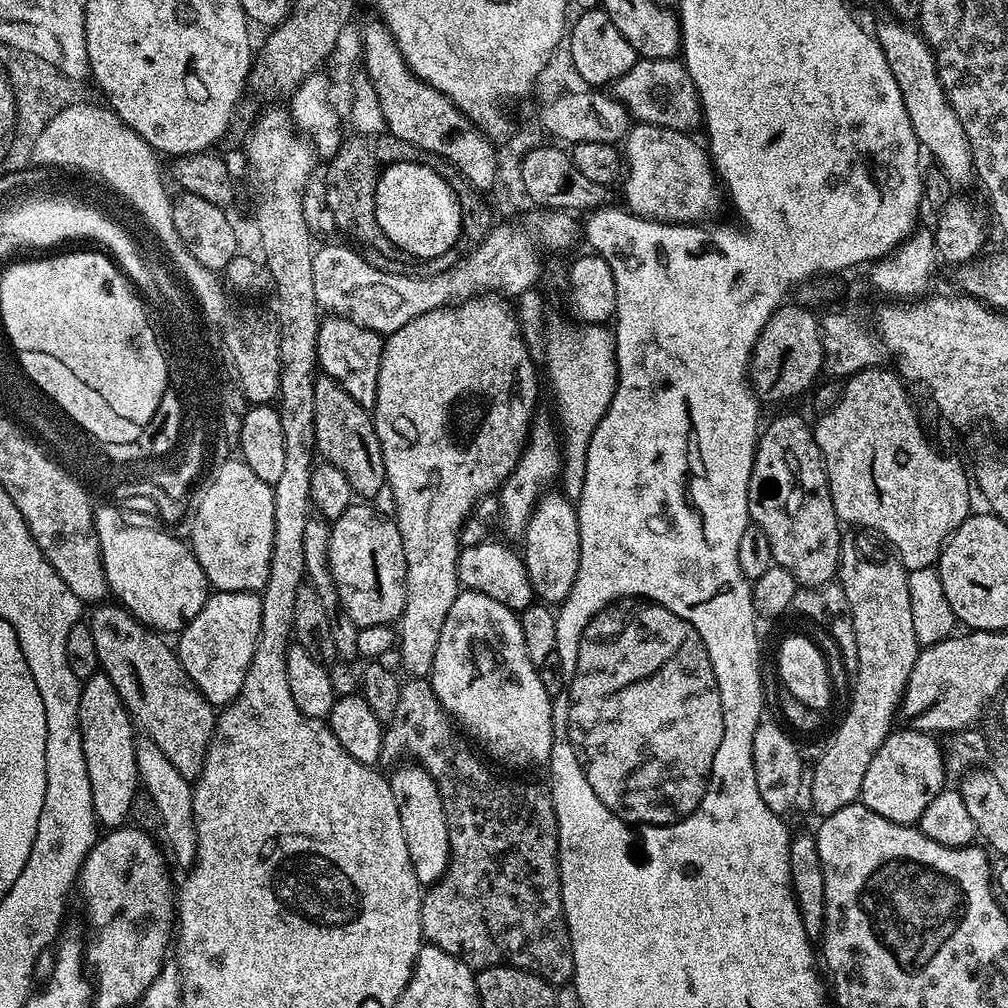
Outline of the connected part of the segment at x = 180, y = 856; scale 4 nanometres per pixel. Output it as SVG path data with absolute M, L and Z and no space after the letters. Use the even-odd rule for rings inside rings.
M142 736L137 739L135 761L138 764L139 781L143 789L145 786L162 820L164 836L172 856L182 870L187 870L196 863L197 856L197 832L193 818L193 785L184 775L174 769L162 750L159 750L148 737Z

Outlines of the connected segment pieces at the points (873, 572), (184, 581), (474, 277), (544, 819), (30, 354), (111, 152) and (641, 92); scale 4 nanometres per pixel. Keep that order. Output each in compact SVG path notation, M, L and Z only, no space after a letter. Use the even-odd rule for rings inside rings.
M848 539L843 541L840 549L838 583L844 588L852 611L854 634L857 635L858 668L848 713L837 726L816 769L810 772L806 796L812 799L812 808L820 818L838 814L842 806L850 806L860 800L862 778L866 778L866 769L874 754L878 754L882 742L893 731L910 670L922 647L914 638L908 572L899 559L891 551L888 552L867 548L856 540Z
M121 509L101 512L98 542L111 595L142 624L161 633L179 633L202 610L210 585L191 547L168 532L127 524Z
M532 210L523 217L524 224L500 224L497 223L495 227L491 229L485 238L481 239L476 249L469 254L465 260L457 262L453 268L448 268L445 272L440 272L437 276L399 276L396 272L383 272L380 268L375 268L368 260L363 260L358 253L352 248L347 248L344 244L324 244L315 249L312 254L312 269L314 270L314 294L316 295L317 305L325 313L342 316L345 320L352 320L358 326L363 328L369 328L371 332L379 332L381 334L391 334L396 332L402 326L406 326L406 322L410 322L414 318L418 318L422 314L426 314L430 310L435 308L442 308L445 306L455 306L465 300L471 300L481 294L499 294L504 298L518 298L523 292L531 292L537 287L536 279L540 276L540 264L536 261L536 247L541 248L544 252L564 252L572 243L575 242L576 236L578 240L578 220L571 211L553 211L553 210Z
M412 678L400 689L398 707L394 709L394 718L384 725L384 745L380 751L385 761L396 760L399 756L408 755L415 763L424 768L438 786L442 806L446 810L448 826L452 833L452 843L456 846L456 870L454 870L454 898L450 912L450 955L458 957L463 964L473 970L482 968L511 967L533 972L553 986L569 983L574 974L574 954L572 939L568 933L568 923L564 921L564 903L560 893L560 831L556 825L556 803L552 801L551 791L540 784L511 784L508 780L499 780L474 753L468 749L469 741L463 735L456 736L457 729L444 707L438 702L431 683L424 678Z
M24 348L24 350L20 350L20 354L24 358L24 364L32 372L32 376L50 394L54 394L84 426L88 426L100 438L115 443L127 439L129 433L127 430L129 431L130 427L147 427L145 420L132 420L132 416L124 416L123 412L117 411L116 407L109 403L108 397L103 396L99 389L92 388L92 384L88 384L88 380L76 376L76 372L72 372L72 368L68 368L68 364L64 364L64 360L60 360L60 356L52 356L52 352L40 352L40 348Z
M73 102L54 114L42 134L34 142L33 165L46 164L49 169L72 168L77 173L90 172L106 180L108 187L115 192L132 192L141 210L152 214L156 227L172 231L173 197L168 196L168 188L160 177L160 164L157 153L130 126L126 126L107 106L91 108L88 104Z
M654 58L653 60L637 59L634 66L630 66L630 70L626 70L626 74L622 74L622 78L614 81L615 99L623 104L627 110L629 117L633 121L641 124L657 124L663 128L669 128L675 132L695 133L695 128L699 129L702 124L702 113L700 110L700 95L694 86L694 82L688 73L688 67L680 58Z

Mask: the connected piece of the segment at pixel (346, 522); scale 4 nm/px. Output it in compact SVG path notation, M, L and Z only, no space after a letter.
M354 502L346 510L346 514L342 514L337 520L331 521L332 533L329 538L329 550L328 550L328 564L329 569L333 574L333 580L336 583L337 594L340 596L340 608L344 610L349 618L356 623L359 629L366 626L382 626L387 624L389 626L395 625L399 621L400 615L404 613L404 607L406 606L406 594L408 593L408 587L406 586L406 558L404 557L404 543L400 537L400 531L396 525L395 519L383 516L380 512L375 512L372 508L367 508L367 503Z

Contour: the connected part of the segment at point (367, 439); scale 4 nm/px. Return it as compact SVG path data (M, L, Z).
M317 375L314 382L314 430L319 459L325 464L338 466L350 481L353 493L360 498L376 496L386 488L388 475L382 458L382 446L378 442L376 425L369 409L358 406L334 378Z

